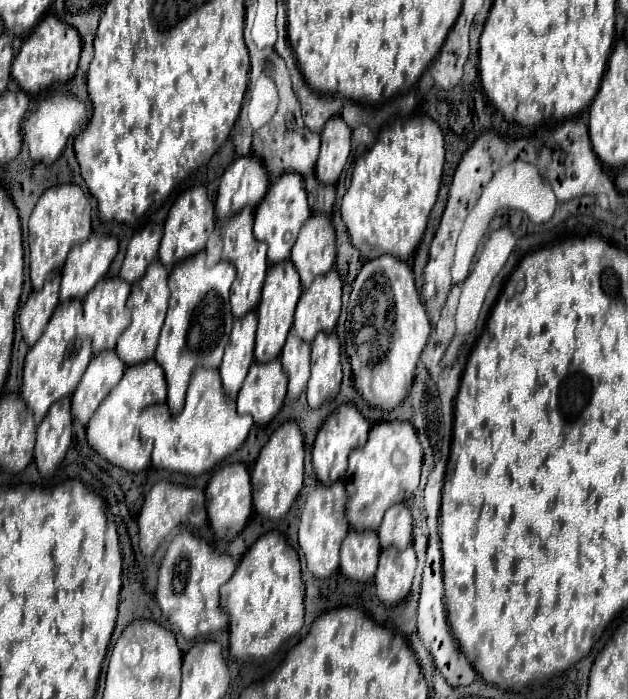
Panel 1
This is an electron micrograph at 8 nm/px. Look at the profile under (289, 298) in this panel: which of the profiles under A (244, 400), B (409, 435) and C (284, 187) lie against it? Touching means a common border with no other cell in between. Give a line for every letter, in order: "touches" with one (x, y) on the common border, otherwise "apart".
A: touches (267, 362)
B: apart
C: touches (279, 262)

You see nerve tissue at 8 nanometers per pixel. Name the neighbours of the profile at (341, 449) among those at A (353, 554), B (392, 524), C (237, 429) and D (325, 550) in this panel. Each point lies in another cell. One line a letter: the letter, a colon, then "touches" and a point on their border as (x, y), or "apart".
A: apart
B: apart
C: apart
D: touches (327, 484)

